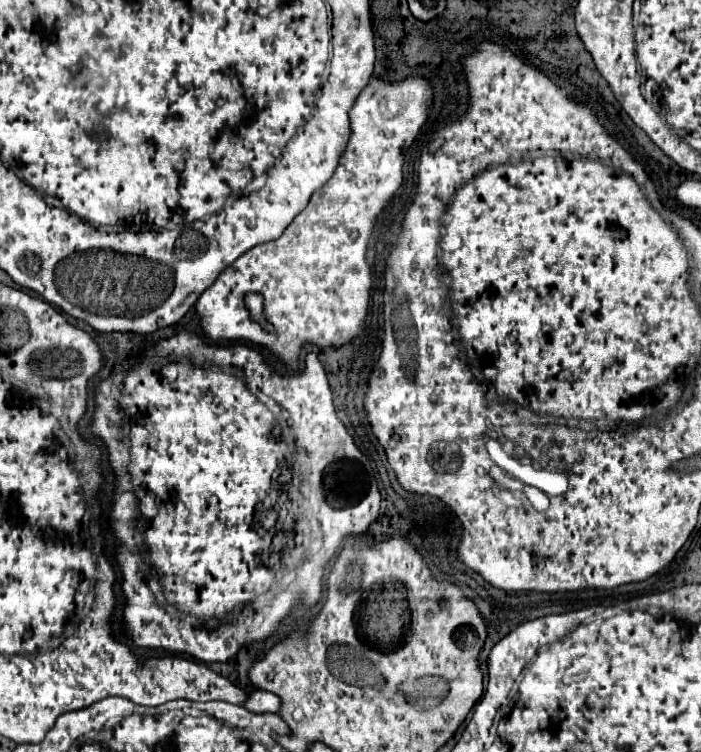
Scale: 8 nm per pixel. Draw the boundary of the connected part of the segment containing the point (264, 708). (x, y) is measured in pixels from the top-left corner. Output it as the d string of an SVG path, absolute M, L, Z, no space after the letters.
M252 691L246 701L246 709L254 713L280 713L280 697L268 691Z

